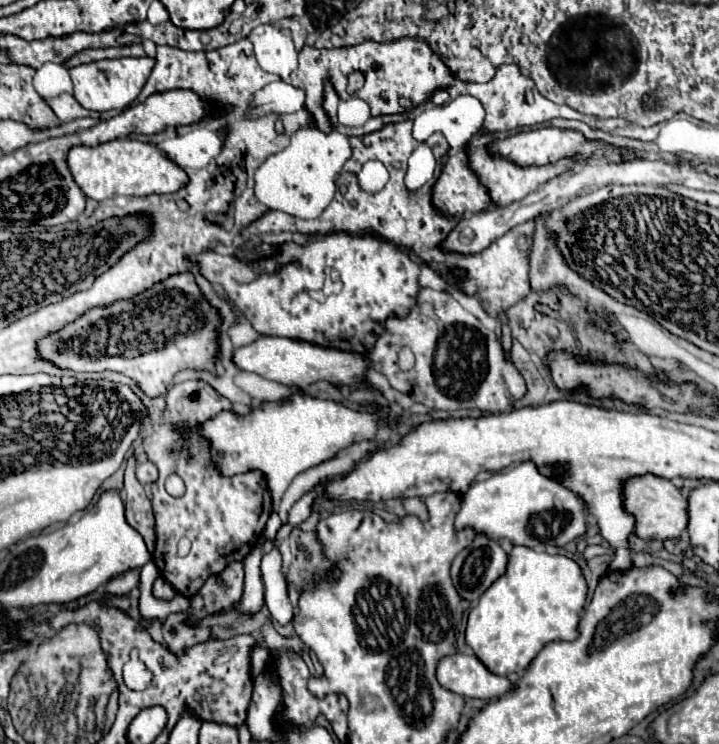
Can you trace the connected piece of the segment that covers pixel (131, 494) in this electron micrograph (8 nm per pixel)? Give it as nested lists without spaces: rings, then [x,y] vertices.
[[[129,458],[127,468],[125,468],[125,486],[123,486],[123,490],[125,490],[125,518],[127,518],[127,524],[143,536],[143,540],[147,544],[147,550],[153,554],[153,550],[155,550],[155,530],[153,530],[155,516],[153,516],[151,502],[143,492],[143,486],[135,478],[133,458]]]

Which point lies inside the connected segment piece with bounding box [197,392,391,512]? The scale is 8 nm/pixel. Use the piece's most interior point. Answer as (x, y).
(283, 438)

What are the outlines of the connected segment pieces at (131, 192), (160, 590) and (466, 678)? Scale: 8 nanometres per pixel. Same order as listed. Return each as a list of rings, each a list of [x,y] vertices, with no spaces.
[[[113,140],[99,146],[73,146],[69,150],[69,168],[87,198],[97,202],[117,196],[149,196],[171,194],[189,184],[189,176],[181,166],[169,160],[155,144],[139,140]]]
[[[161,576],[157,578],[157,582],[153,584],[153,596],[155,598],[163,598],[163,600],[171,600],[175,596],[173,586],[169,586],[169,582],[165,582]]]
[[[453,654],[437,662],[437,680],[443,688],[465,696],[491,700],[505,694],[511,684],[507,678],[491,674],[475,656]]]

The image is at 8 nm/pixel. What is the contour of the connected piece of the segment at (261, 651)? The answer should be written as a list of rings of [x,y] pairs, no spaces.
[[[255,644],[251,648],[251,678],[254,678],[258,673],[263,672],[265,664],[269,662],[269,658],[265,658],[265,648],[261,644]]]

